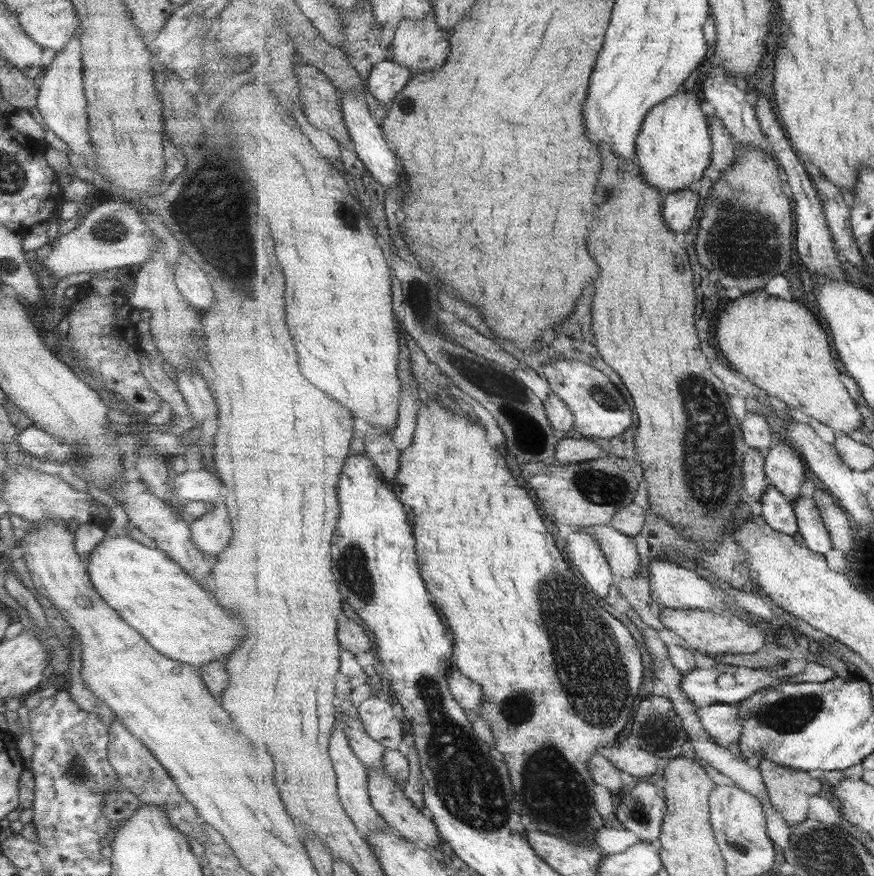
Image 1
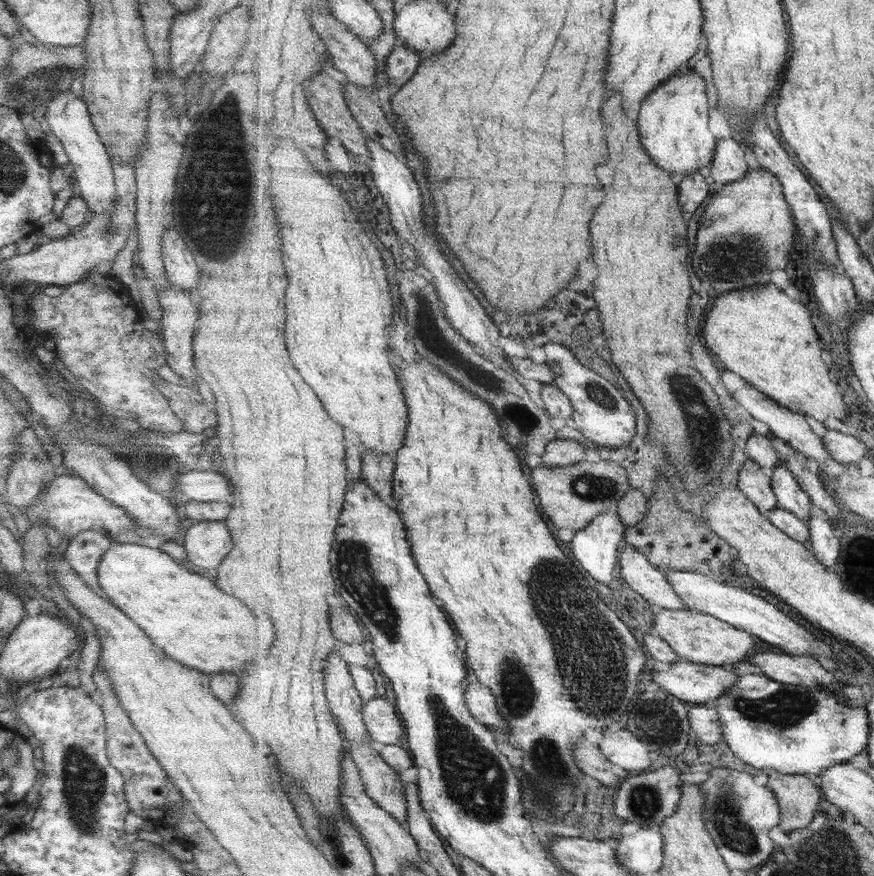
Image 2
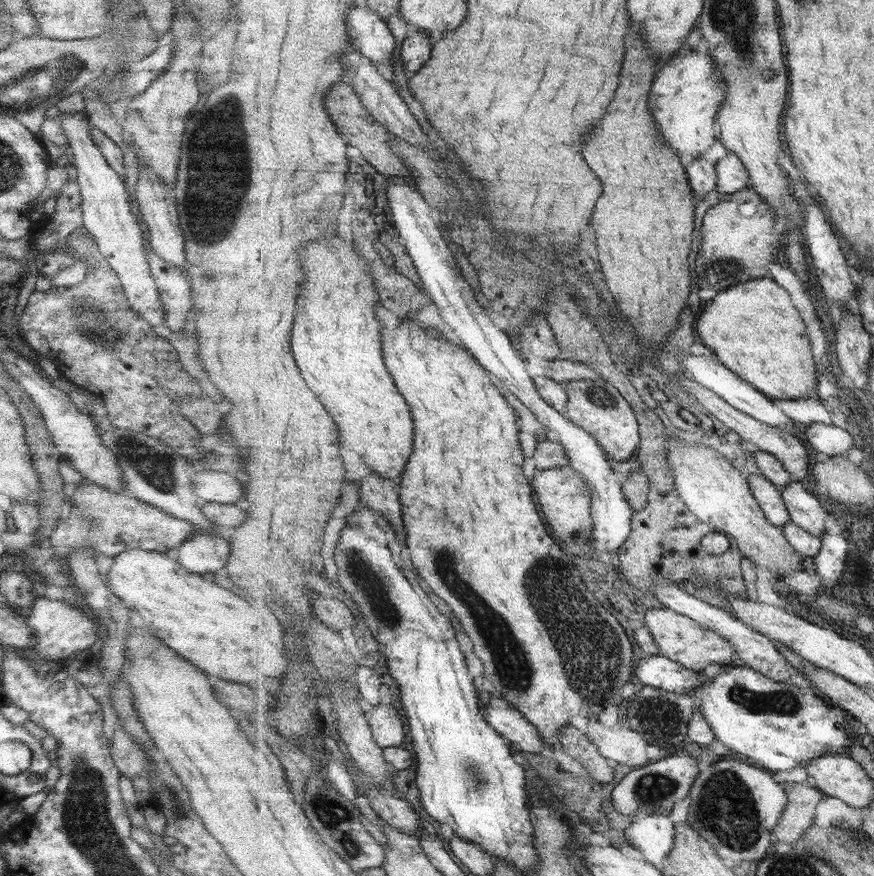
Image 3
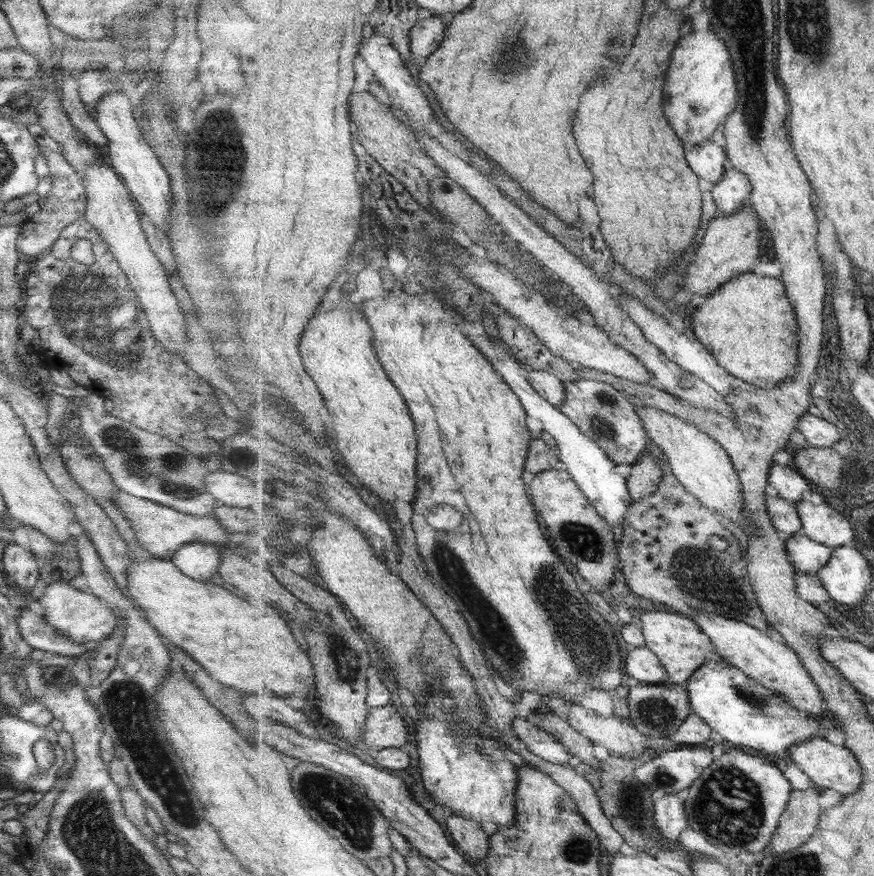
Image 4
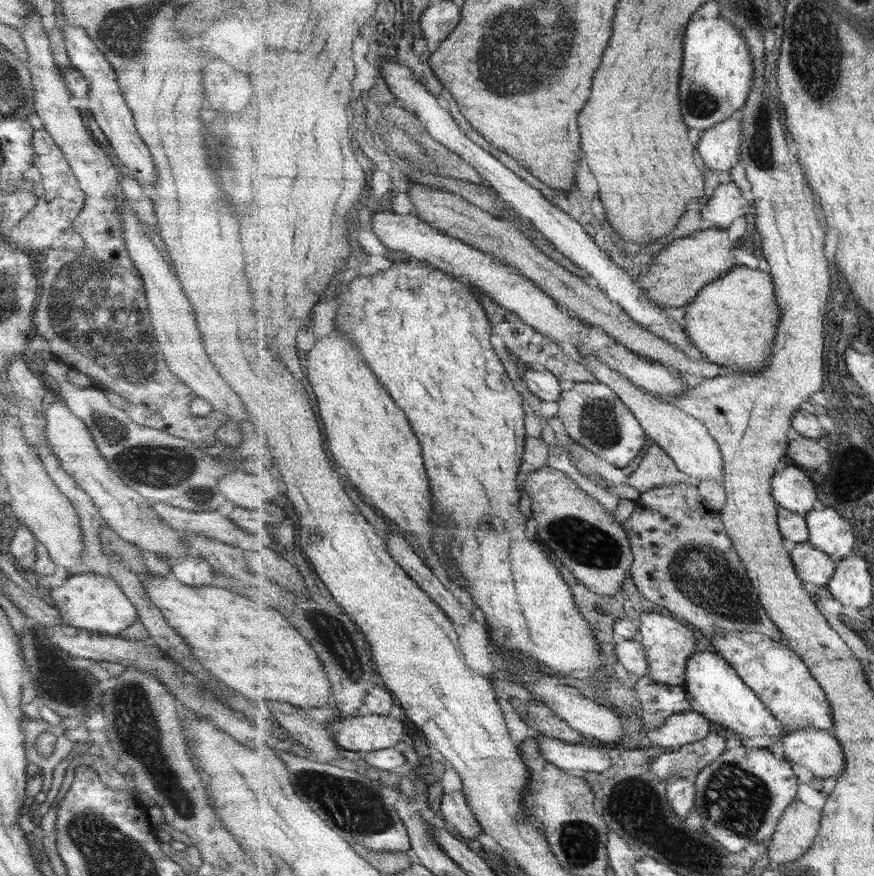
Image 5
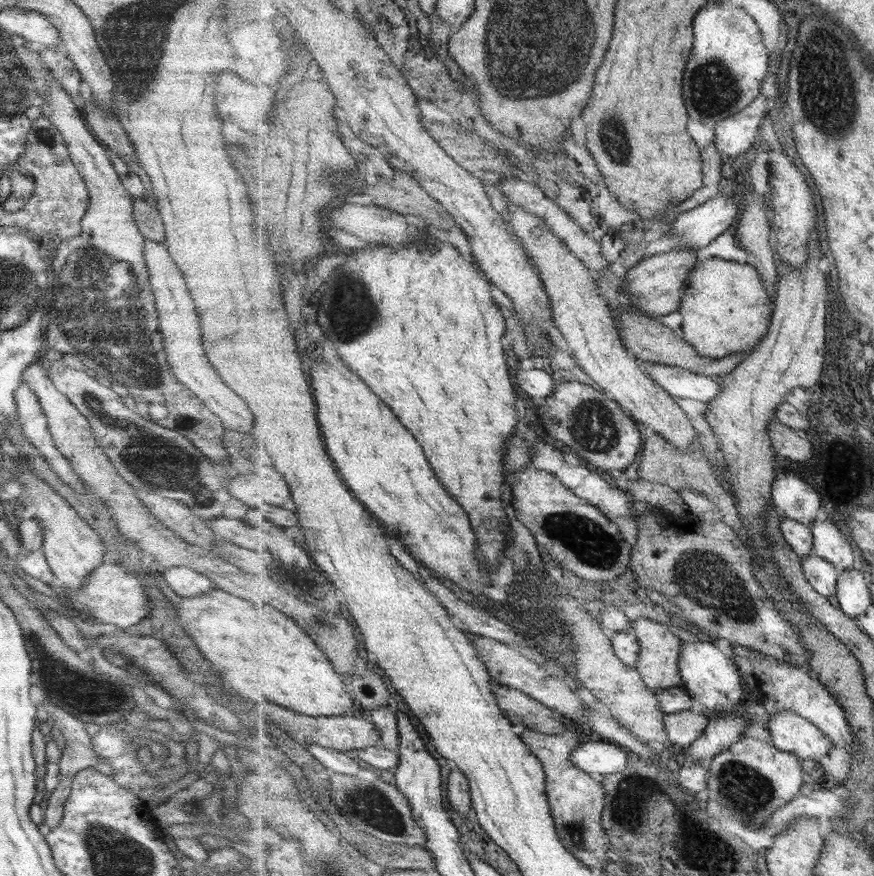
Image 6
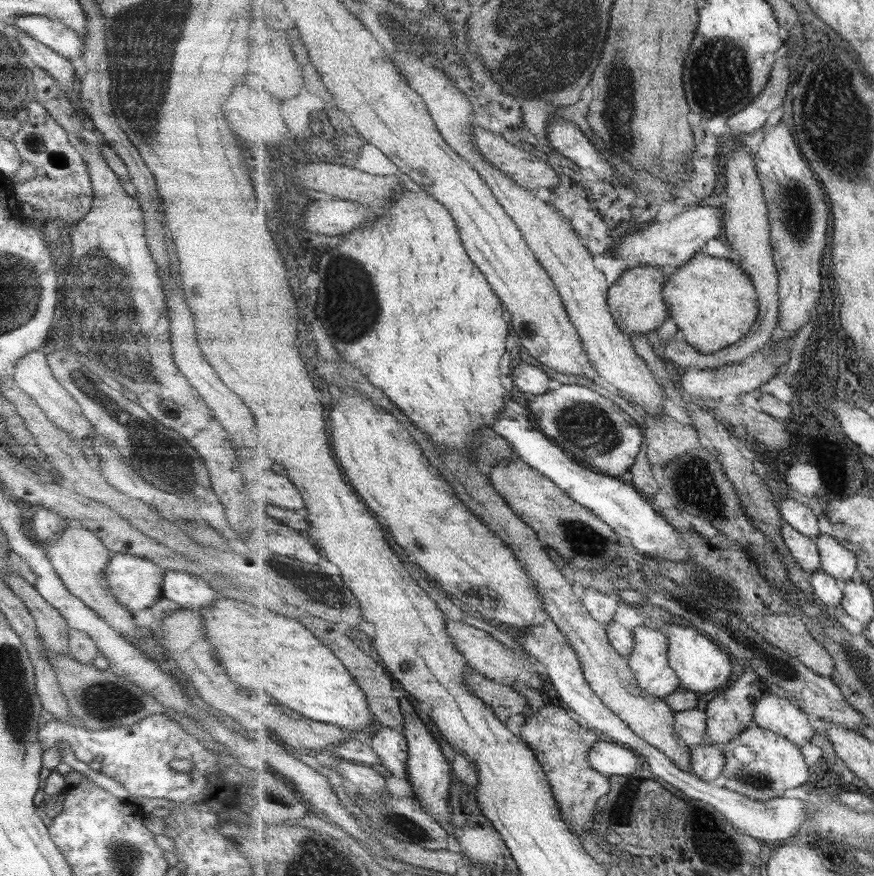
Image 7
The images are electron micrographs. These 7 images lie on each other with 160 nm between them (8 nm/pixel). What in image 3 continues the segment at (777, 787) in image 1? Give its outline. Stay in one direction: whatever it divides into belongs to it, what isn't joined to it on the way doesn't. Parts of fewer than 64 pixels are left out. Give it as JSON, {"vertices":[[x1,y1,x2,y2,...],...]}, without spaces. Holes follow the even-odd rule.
{"vertices":[[809,783,782,784,789,796,789,804,773,834,778,842,798,845,804,838,805,830,815,825,817,808,825,795]]}

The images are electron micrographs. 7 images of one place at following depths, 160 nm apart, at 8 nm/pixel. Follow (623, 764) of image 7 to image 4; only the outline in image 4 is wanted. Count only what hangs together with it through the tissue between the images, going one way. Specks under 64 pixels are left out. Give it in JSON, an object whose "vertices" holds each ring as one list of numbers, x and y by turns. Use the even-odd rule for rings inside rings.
{"vertices":[[515,717,512,728,526,748,543,760,567,766,579,762,550,732,535,726,533,722]]}

